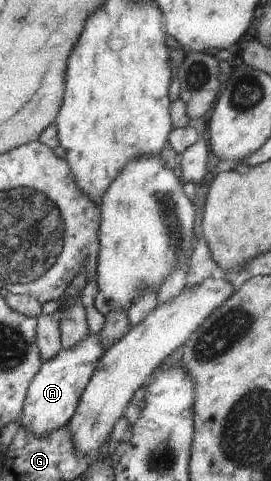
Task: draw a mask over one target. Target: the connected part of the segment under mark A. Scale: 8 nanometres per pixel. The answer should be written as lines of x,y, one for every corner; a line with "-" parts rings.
98,334
86,336
72,349
61,349
52,359
43,361
40,371
33,377
22,408
21,427
36,437
44,437
63,428
76,411
81,393
93,374
97,361
105,352

